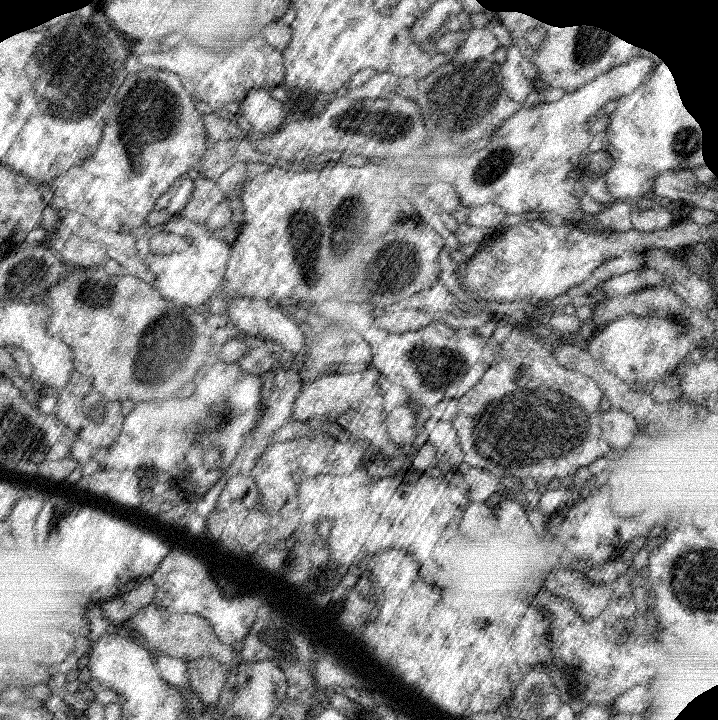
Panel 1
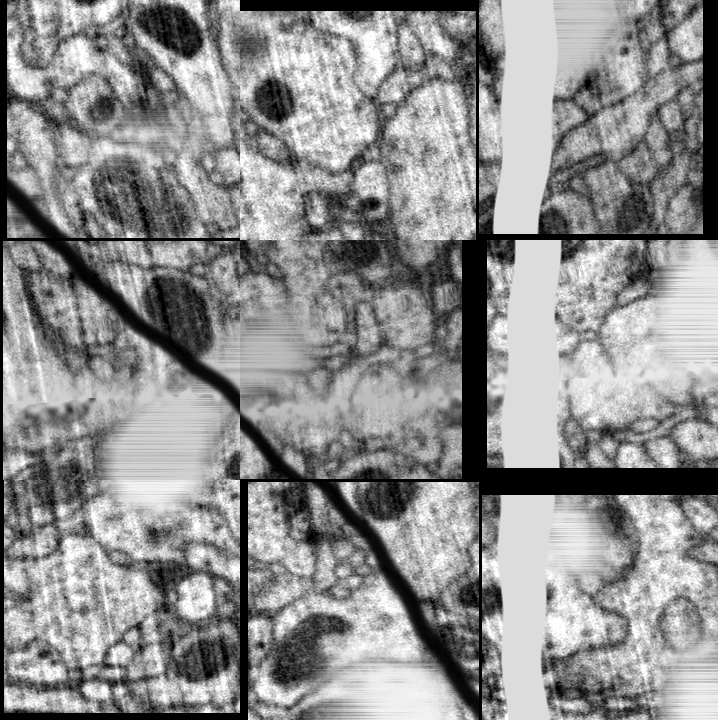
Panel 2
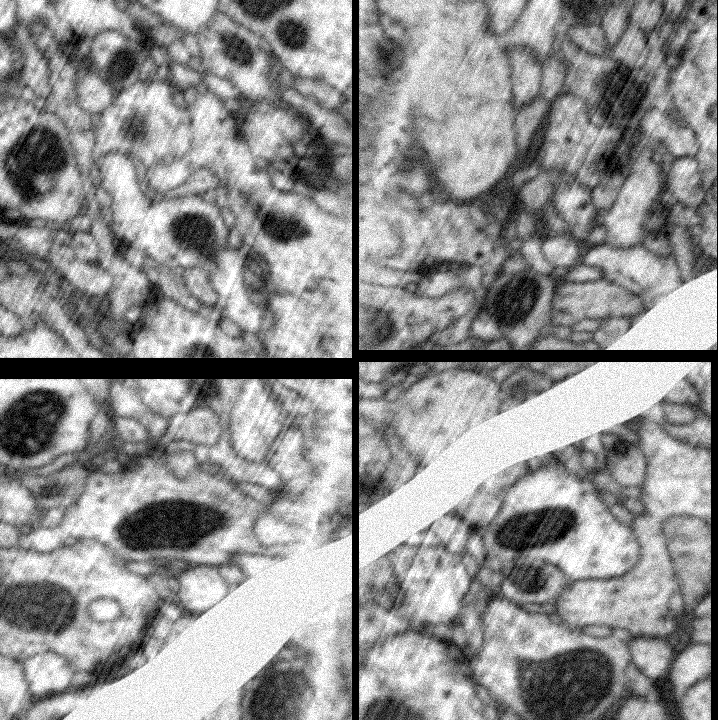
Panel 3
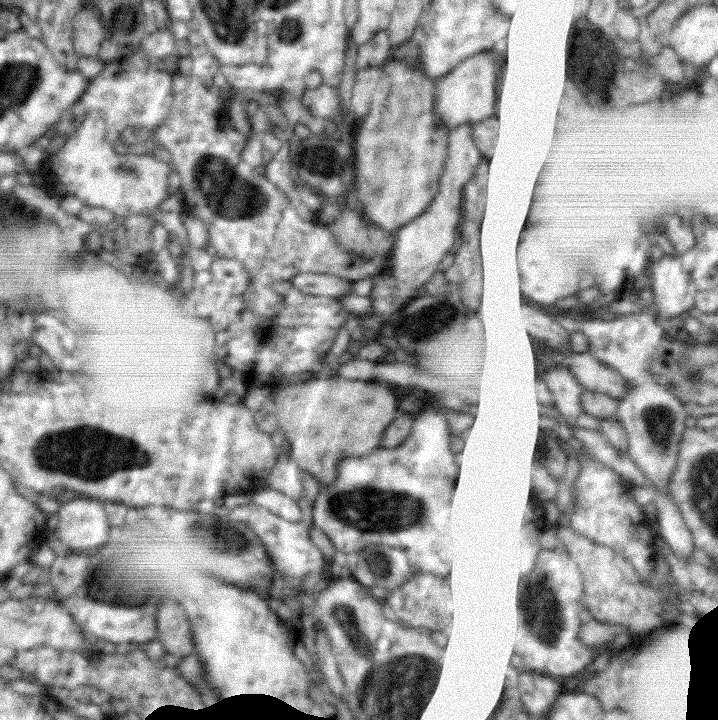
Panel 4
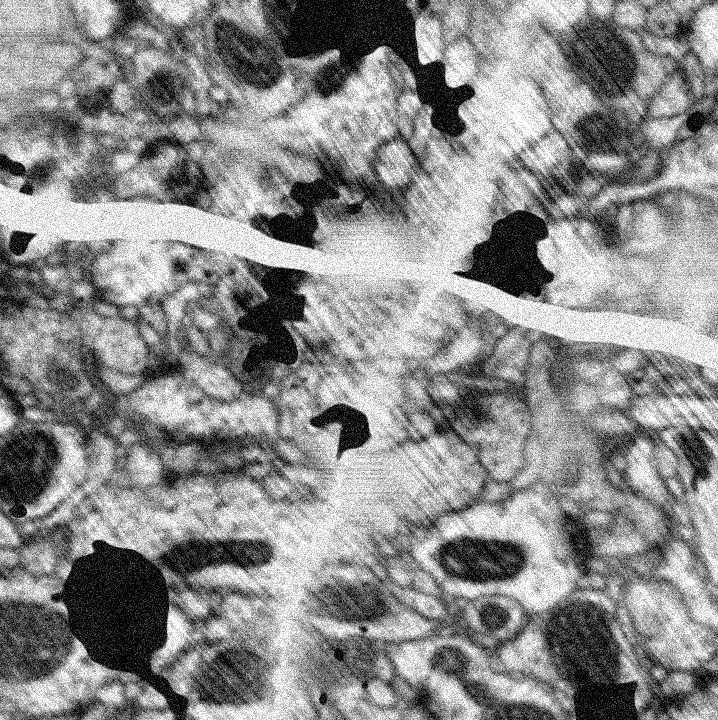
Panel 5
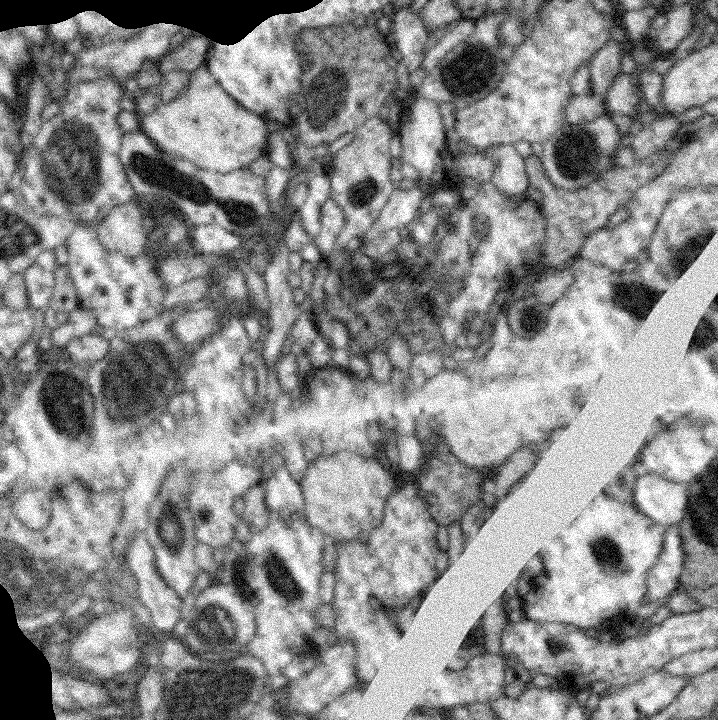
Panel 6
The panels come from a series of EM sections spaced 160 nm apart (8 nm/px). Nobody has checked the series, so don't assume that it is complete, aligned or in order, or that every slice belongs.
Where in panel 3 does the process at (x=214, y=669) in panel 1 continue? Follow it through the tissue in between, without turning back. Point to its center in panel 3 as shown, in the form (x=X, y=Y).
(x=632, y=51)

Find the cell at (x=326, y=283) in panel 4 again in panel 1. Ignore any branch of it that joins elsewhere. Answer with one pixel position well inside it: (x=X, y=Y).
(x=354, y=401)

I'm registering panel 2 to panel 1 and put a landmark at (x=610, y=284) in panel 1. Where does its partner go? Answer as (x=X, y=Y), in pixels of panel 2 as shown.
(x=31, y=245)

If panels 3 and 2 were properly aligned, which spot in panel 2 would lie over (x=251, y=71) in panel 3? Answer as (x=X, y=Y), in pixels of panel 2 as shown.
(x=236, y=132)

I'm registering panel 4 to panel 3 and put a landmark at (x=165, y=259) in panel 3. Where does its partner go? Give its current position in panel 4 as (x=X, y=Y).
(x=108, y=217)

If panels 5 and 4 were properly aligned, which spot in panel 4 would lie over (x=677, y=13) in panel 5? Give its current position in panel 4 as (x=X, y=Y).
(x=663, y=22)

